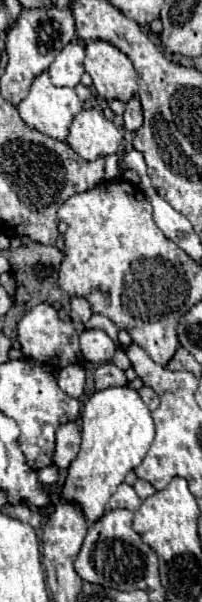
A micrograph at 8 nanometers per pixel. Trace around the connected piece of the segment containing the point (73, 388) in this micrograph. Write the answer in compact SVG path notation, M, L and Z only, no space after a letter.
M68 364L64 368L60 368L60 376L58 376L58 386L72 398L80 398L84 394L84 382L86 382L86 374L78 364Z

